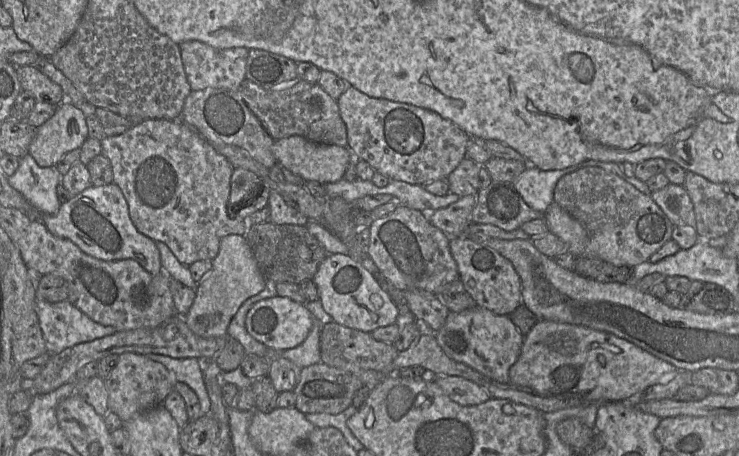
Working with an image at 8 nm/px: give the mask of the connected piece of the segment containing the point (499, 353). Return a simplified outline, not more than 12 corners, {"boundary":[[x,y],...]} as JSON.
{"boundary":[[478,306],[434,336],[449,358],[504,384],[524,335]]}

